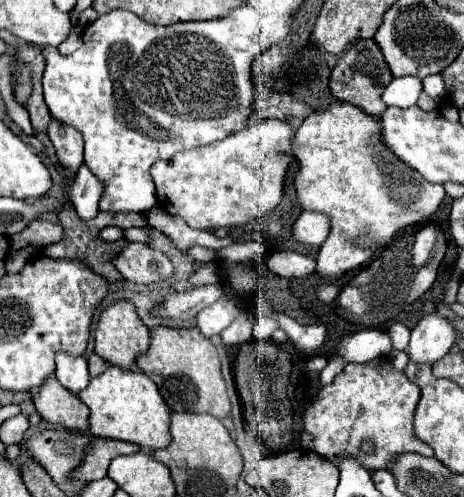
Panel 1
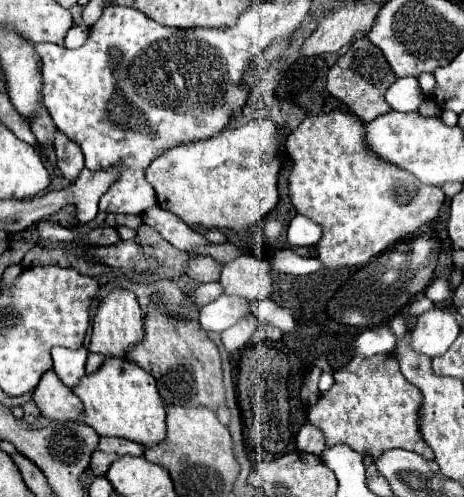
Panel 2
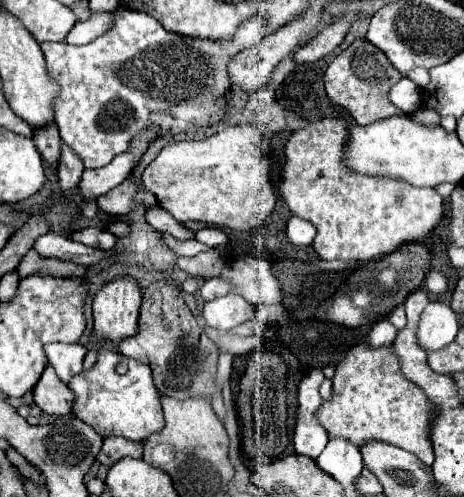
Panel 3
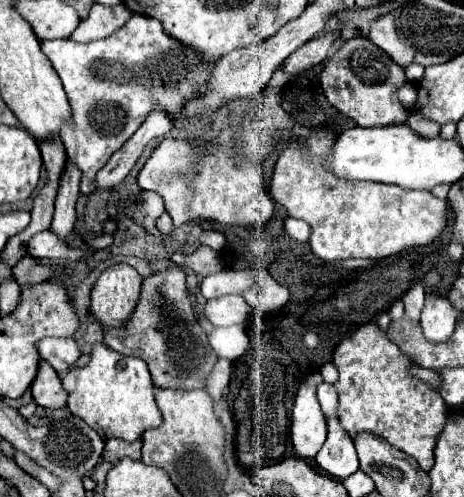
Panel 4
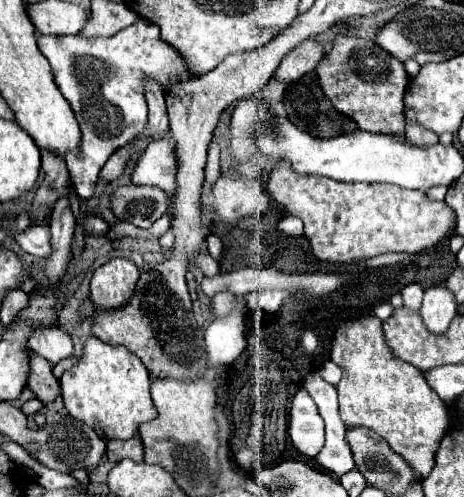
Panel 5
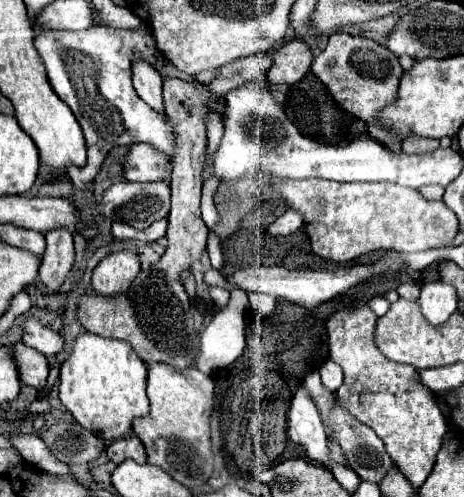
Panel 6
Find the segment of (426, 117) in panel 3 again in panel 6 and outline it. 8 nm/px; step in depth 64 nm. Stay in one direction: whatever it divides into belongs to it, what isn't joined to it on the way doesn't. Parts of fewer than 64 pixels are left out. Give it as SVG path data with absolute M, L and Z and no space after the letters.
M408 138L402 144L404 154L428 154L438 148L438 140L428 140L428 138Z

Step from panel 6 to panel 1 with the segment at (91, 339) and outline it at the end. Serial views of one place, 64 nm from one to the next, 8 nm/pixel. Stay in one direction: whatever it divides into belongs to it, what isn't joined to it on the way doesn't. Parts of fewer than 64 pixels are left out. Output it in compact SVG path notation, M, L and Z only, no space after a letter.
M110 364L100 376L88 382L84 392L78 392L78 398L90 408L90 432L92 436L114 438L124 442L134 442L140 448L164 448L170 444L170 410L162 400L156 384L150 376L140 370L124 370L116 364Z

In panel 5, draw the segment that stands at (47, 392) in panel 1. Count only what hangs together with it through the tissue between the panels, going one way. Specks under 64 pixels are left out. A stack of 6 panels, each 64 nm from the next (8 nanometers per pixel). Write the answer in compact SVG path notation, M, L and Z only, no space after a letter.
M30 352L30 372L28 372L28 388L40 398L44 404L52 402L56 396L60 396L60 384L52 376L52 364L44 360L40 354Z

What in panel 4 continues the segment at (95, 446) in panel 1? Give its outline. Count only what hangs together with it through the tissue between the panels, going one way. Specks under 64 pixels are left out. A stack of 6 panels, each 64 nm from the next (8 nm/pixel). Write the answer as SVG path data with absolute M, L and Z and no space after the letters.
M110 438L106 442L106 448L102 452L104 460L108 462L118 462L122 458L132 458L132 460L140 460L140 450L142 450L142 442L126 442L126 440L118 440L118 438Z

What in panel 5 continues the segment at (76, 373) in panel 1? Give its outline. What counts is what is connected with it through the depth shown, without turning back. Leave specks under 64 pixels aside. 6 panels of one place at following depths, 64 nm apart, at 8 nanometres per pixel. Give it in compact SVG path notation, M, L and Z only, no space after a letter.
M36 328L36 334L28 338L28 348L44 356L50 364L56 364L62 358L72 356L72 338L60 328Z

